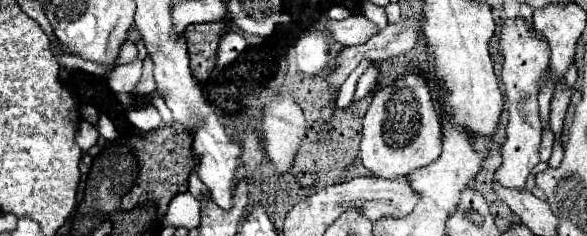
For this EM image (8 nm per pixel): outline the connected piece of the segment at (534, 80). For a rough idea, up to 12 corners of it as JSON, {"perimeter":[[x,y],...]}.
{"perimeter":[[524,17],[498,43],[508,101],[504,165],[494,177],[526,189],[540,163],[538,89],[550,45]]}

